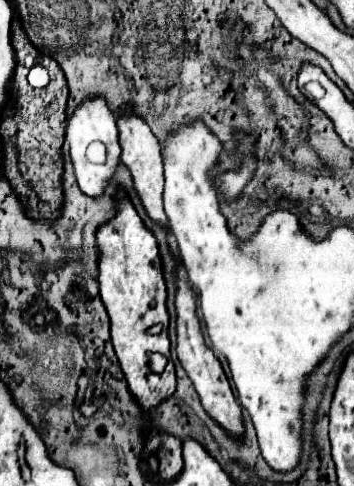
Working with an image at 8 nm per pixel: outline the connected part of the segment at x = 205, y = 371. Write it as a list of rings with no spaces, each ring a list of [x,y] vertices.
[[[179,267],[179,283],[177,283],[179,291],[177,291],[177,357],[183,365],[183,369],[187,371],[189,379],[195,385],[195,391],[199,393],[199,399],[205,407],[205,411],[219,423],[225,427],[227,433],[231,433],[233,437],[241,437],[243,435],[243,419],[241,419],[241,405],[235,401],[229,381],[223,373],[223,367],[219,363],[219,359],[215,357],[215,353],[205,345],[203,335],[201,335],[201,325],[199,325],[199,317],[197,317],[197,297],[191,291],[191,285],[185,277],[185,269]]]

